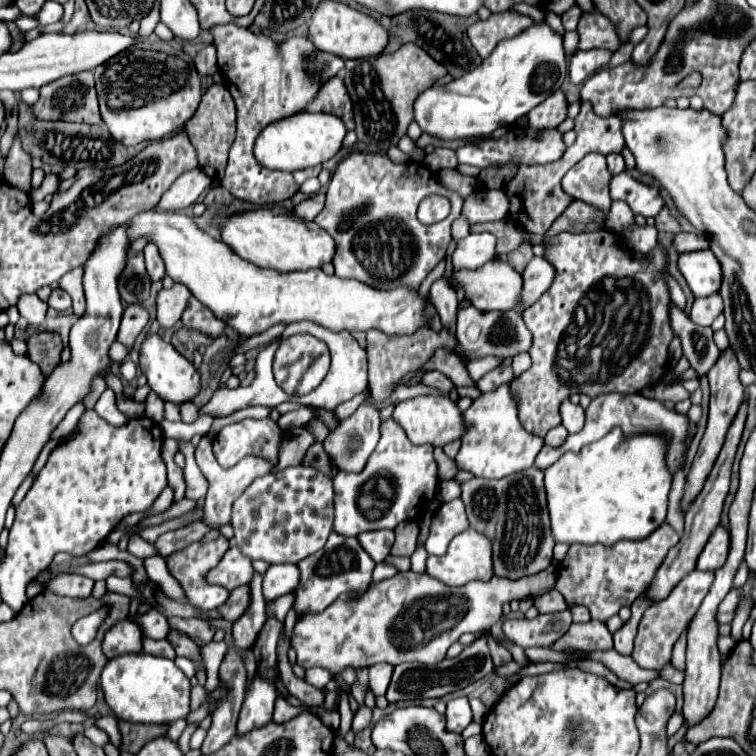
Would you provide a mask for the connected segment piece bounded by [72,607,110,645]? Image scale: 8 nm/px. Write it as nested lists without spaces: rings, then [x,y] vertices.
[[[100,607],[100,611],[82,617],[80,621],[74,623],[74,627],[72,627],[72,637],[74,637],[80,645],[90,643],[90,641],[94,639],[94,635],[98,633],[98,627],[102,625],[102,621],[106,619],[108,613],[110,613],[110,607]]]

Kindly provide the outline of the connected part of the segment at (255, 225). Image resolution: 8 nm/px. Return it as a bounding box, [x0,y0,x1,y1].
[222,207,336,273]

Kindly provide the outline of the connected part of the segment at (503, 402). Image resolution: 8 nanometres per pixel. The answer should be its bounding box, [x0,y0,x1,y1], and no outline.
[456,385,544,479]

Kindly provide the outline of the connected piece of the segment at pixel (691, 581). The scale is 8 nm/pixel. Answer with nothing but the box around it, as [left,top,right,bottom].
[632,569,714,669]

